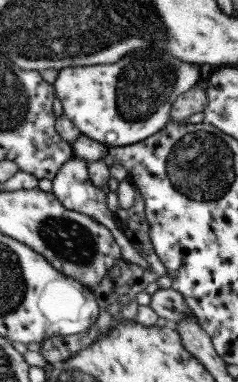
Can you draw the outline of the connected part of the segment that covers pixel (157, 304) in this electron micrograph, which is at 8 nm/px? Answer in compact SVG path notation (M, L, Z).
M170 287L159 289L152 294L149 306L156 312L156 315L167 319L171 326L175 326L180 320L185 319L185 315L191 314L185 301L182 293Z

